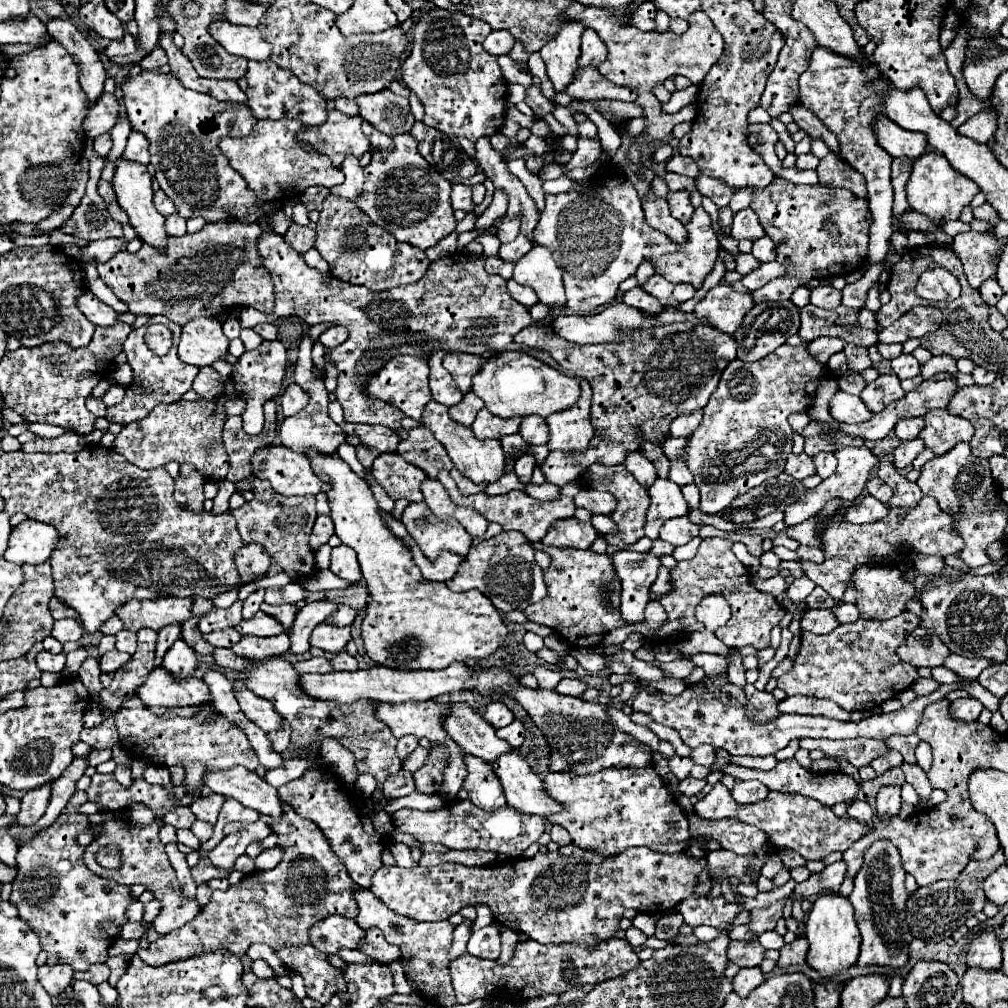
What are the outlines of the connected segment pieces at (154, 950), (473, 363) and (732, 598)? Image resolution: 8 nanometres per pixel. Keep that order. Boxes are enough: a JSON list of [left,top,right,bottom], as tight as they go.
[[138,807,364,1005],[444,353,486,393],[650,537,786,649]]

